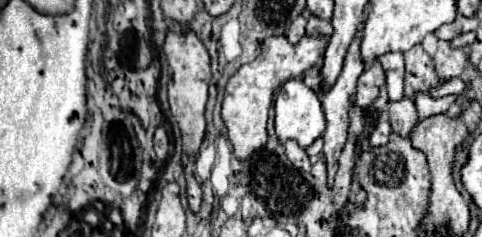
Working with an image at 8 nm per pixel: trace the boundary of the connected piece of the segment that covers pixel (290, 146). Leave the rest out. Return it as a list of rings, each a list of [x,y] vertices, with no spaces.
[[[286,141],[284,147],[286,147],[286,155],[288,155],[288,159],[292,161],[294,167],[298,167],[298,169],[302,169],[302,171],[310,171],[310,169],[312,169],[306,151],[304,151],[298,143],[294,143],[294,141]]]

